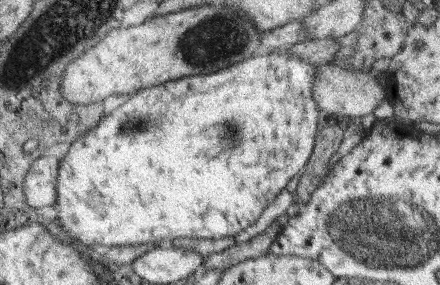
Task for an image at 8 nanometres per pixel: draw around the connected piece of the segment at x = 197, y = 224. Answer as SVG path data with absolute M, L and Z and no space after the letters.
M284 49L265 51L220 69L213 74L188 75L179 80L170 80L158 86L139 89L124 104L109 116L93 118L91 128L72 143L68 154L60 160L58 183L56 183L56 209L62 228L73 238L78 238L84 246L96 244L107 247L123 247L138 242L160 242L166 238L220 238L235 236L260 218L262 211L272 203L281 190L286 189L291 179L306 167L318 130L318 113L321 112L312 96L317 68L298 56L286 53Z

